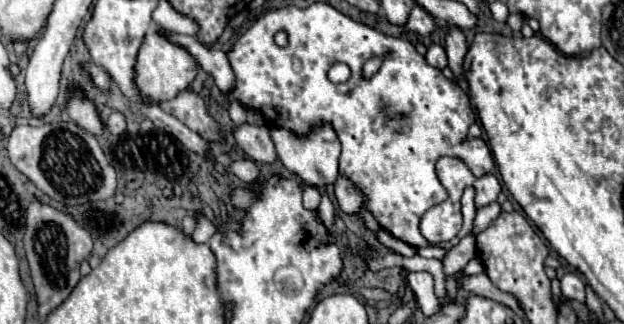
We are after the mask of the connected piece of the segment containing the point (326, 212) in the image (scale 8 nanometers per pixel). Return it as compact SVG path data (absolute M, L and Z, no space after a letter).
M322 193L322 201L320 201L320 207L318 207L318 213L320 213L322 223L326 223L326 227L330 229L332 223L334 223L334 205L330 203L326 193Z

